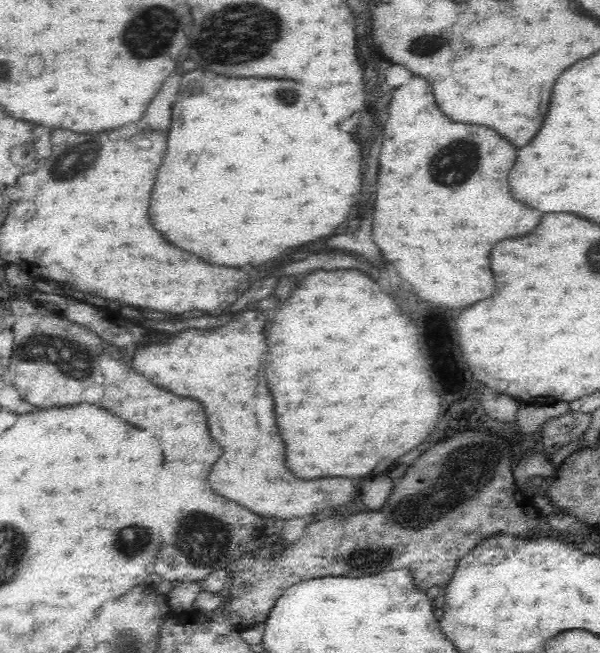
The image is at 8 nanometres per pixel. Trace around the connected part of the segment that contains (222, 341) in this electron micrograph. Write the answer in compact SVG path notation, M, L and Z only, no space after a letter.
M241 311L226 326L220 326L212 332L208 330L186 330L176 336L166 346L148 344L140 348L136 358L132 358L132 368L152 380L156 386L180 396L180 398L194 398L204 404L208 428L212 438L222 446L224 454L214 464L210 472L210 486L220 496L242 504L248 512L256 516L276 518L276 520L292 520L292 518L310 518L330 508L342 508L354 504L358 498L358 484L350 478L330 478L330 486L310 486L310 482L298 480L286 468L286 446L276 426L274 414L274 400L266 386L264 378L264 358L266 358L266 315L262 311Z

